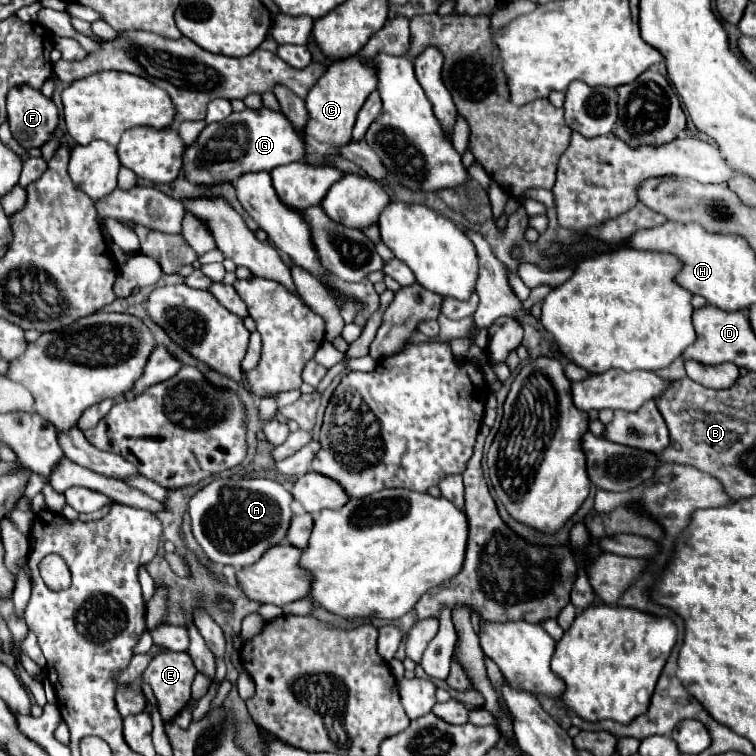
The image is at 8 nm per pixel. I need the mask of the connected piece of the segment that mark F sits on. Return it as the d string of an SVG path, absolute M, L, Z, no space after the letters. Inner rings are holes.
M16 86L8 92L8 124L22 148L42 148L58 128L58 108L40 90Z

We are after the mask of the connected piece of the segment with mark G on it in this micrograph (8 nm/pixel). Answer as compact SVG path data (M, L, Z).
M246 108L244 112L232 112L226 120L214 122L202 130L198 140L186 148L184 152L184 174L190 182L194 184L218 184L218 182L232 182L244 172L270 172L276 166L282 164L292 164L294 160L304 158L304 142L296 134L296 128L282 116L282 112L270 110L270 108L260 108L260 110L250 110Z

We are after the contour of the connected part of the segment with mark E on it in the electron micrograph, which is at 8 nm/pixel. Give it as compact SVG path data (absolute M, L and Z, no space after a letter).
M167 650L153 658L142 674L142 682L150 684L164 722L172 722L192 696L196 668L187 652Z

